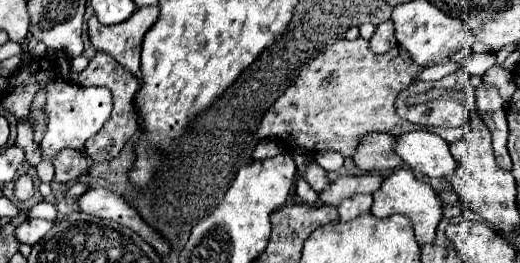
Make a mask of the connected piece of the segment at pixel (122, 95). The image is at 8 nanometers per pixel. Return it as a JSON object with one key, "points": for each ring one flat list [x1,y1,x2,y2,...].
{"points":[[97,52,95,58,89,62,89,66,79,76,73,76,73,82,85,84,85,86,105,86,113,92,113,114,111,114,109,122,99,130,99,134,95,138,89,138,83,148,83,152,91,160,107,162,107,160,115,158,119,154,119,150,125,146,125,142,139,130,139,114,135,112,135,94,139,90,139,80,135,80,135,76,129,74,127,70,123,70,123,66,119,66,119,62,115,62,109,54]]}

